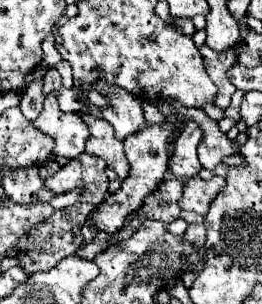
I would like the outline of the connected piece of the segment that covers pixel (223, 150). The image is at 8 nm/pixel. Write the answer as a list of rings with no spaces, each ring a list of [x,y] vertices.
[[[172,102],[172,104],[174,104],[172,114],[176,118],[176,130],[182,130],[182,124],[188,122],[188,120],[194,120],[202,128],[204,138],[198,146],[198,158],[200,158],[204,168],[214,170],[220,162],[224,162],[224,158],[228,158],[232,154],[238,154],[236,142],[232,142],[224,132],[220,132],[218,124],[214,120],[210,120],[204,114],[204,110],[184,108],[178,102]]]

